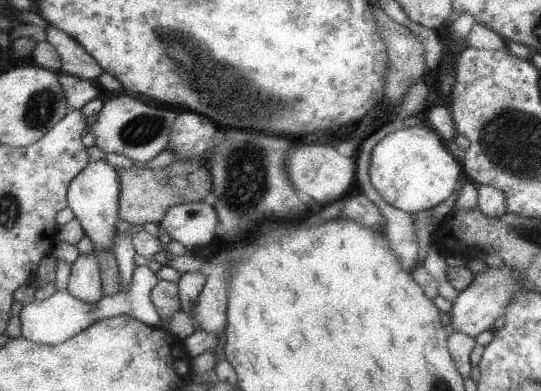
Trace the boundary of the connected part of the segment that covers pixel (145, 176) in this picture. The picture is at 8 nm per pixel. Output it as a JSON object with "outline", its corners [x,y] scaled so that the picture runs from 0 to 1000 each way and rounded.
{"outline":[[[325,409],[301,430],[259,430],[240,422],[216,430],[222,455],[220,558],[246,578],[268,570],[296,573],[307,540],[322,524],[373,517],[394,483],[394,458],[379,412]]]}

